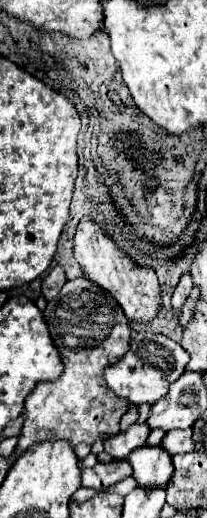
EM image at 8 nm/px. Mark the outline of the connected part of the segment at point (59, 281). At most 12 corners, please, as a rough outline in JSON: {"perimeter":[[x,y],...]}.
{"perimeter":[[54,266],[42,282],[44,298],[52,300],[66,282],[62,266]]}

